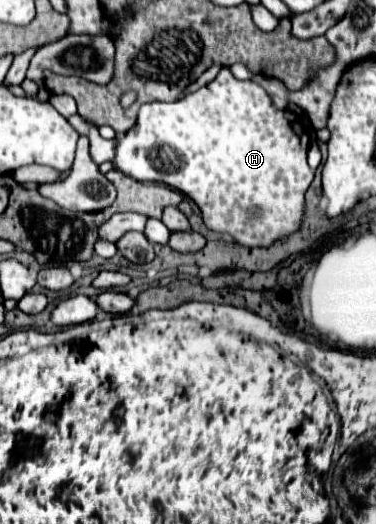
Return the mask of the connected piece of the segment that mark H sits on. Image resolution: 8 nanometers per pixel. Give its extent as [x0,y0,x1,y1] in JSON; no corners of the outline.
[115,67,313,247]

